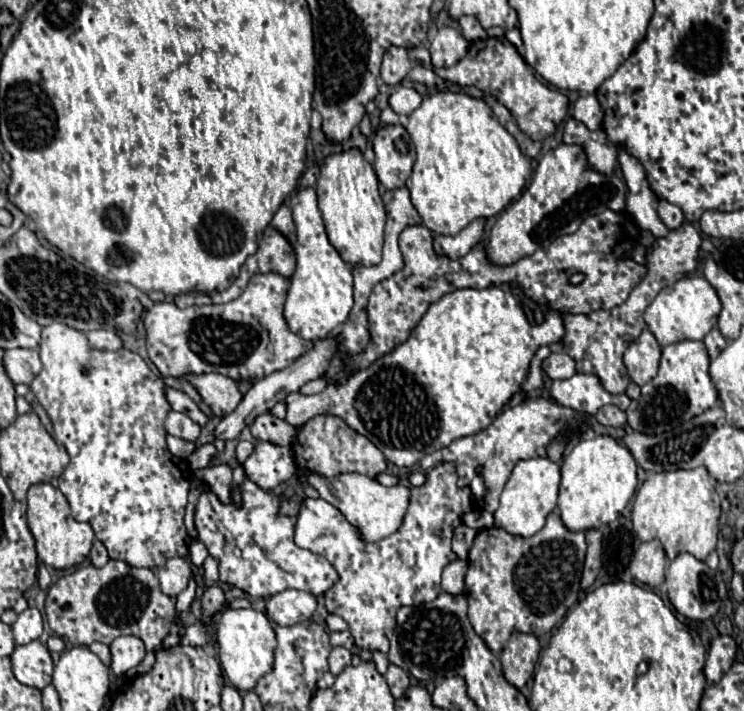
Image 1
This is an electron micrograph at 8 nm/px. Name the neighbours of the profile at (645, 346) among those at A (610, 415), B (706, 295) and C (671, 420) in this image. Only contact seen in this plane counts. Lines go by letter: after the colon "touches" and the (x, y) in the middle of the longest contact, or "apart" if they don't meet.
A: apart
B: touches (654, 336)
C: touches (657, 369)

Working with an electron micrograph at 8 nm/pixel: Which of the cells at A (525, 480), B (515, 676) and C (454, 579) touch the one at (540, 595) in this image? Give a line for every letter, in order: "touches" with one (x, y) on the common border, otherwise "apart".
A: touches (525, 536)
B: touches (521, 632)
C: touches (464, 577)

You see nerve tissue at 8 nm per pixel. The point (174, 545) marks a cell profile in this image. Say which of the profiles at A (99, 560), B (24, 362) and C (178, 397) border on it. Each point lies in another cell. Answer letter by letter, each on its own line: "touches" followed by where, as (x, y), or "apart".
A: touches (104, 545)
B: touches (39, 369)
C: touches (167, 398)

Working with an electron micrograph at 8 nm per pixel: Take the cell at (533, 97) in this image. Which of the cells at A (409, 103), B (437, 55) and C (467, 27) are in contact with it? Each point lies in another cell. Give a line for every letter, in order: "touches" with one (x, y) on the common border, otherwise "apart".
A: apart
B: touches (456, 62)
C: touches (478, 39)

